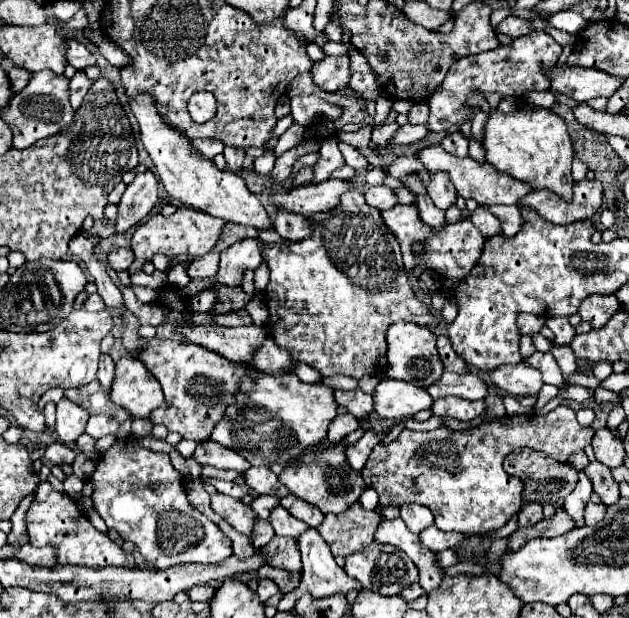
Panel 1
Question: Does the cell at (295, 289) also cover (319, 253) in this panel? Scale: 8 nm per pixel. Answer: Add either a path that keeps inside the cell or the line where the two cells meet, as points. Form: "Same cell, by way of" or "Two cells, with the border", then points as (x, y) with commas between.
Same cell, by way of (296, 281)

